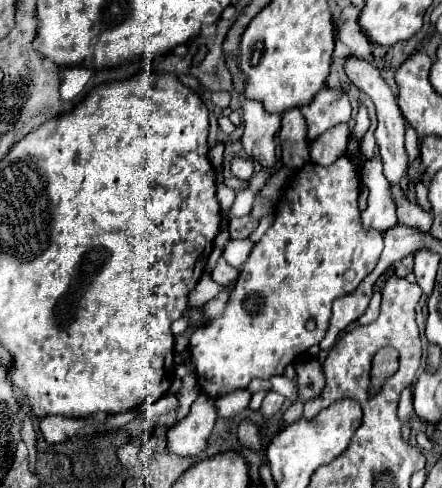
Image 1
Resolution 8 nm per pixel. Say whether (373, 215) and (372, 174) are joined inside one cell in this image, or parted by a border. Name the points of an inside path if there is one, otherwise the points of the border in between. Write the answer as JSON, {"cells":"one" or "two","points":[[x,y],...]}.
{"cells":"one","points":[[378,195]]}

